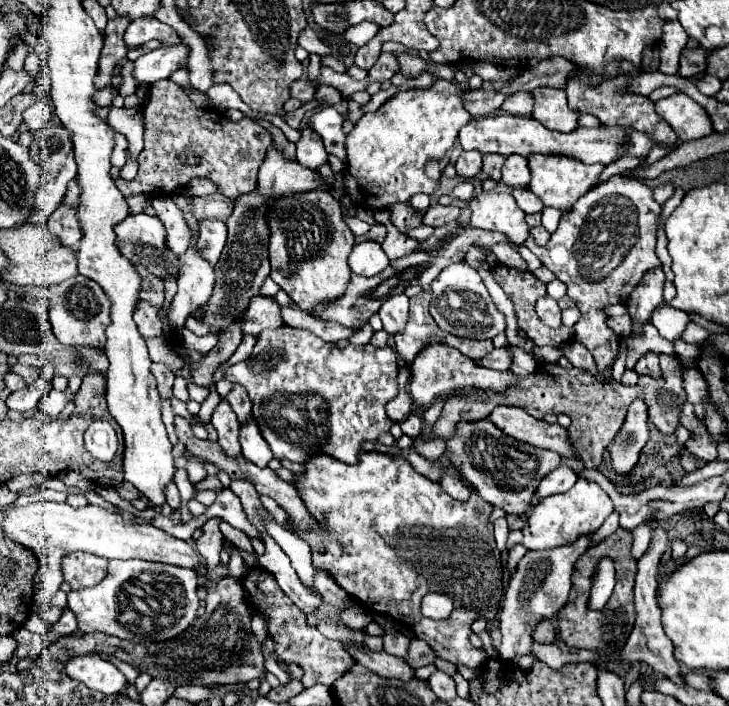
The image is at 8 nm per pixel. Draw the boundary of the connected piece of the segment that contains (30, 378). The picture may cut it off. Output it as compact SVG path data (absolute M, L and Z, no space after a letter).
M16 363L14 367L12 367L12 371L14 373L18 373L28 385L32 385L32 383L36 383L36 379L38 379L38 367L26 367L26 365L20 365L20 363Z

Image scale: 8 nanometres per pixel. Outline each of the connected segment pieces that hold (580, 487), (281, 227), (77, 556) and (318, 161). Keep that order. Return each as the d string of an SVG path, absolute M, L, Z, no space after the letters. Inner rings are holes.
M578 477L576 485L570 491L550 495L548 499L544 499L532 507L528 521L522 529L522 533L524 533L522 545L526 549L554 549L554 547L570 545L580 535L598 531L600 523L604 523L612 511L614 511L614 503L612 503L610 495L596 481Z
M316 189L302 195L278 199L268 213L272 245L272 279L306 313L314 313L318 303L332 303L344 297L350 283L348 255L354 247L354 233L342 221L340 203L326 191Z
M84 551L70 553L62 559L62 575L72 589L98 585L106 577L106 569L108 569L108 559Z
M302 127L300 129L302 137L300 141L296 143L296 157L298 157L298 163L304 165L306 169L312 169L312 171L318 171L322 165L328 163L328 153L324 149L324 143L322 139L310 129L310 127Z

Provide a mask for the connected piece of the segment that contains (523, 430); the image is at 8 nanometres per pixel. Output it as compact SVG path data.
M506 405L496 407L488 419L506 435L522 443L528 443L538 449L556 451L562 457L578 459L576 447L570 441L568 429L564 429L558 423L546 423L542 419L534 419L526 411L520 411L516 407L506 407Z

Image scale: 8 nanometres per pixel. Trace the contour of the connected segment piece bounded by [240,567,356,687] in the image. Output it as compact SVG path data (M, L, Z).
M252 567L252 569L248 569L248 573L244 575L244 579L240 583L244 589L246 605L250 605L252 611L264 615L264 619L268 623L268 631L276 641L276 653L280 655L280 659L284 659L286 663L298 663L304 669L304 677L302 677L304 687L312 687L316 683L332 687L332 683L338 677L342 677L352 665L356 665L356 659L348 653L348 649L342 641L326 639L316 627L310 627L306 623L306 613L300 611L284 595L284 591L280 591L272 573L268 573L262 567Z

